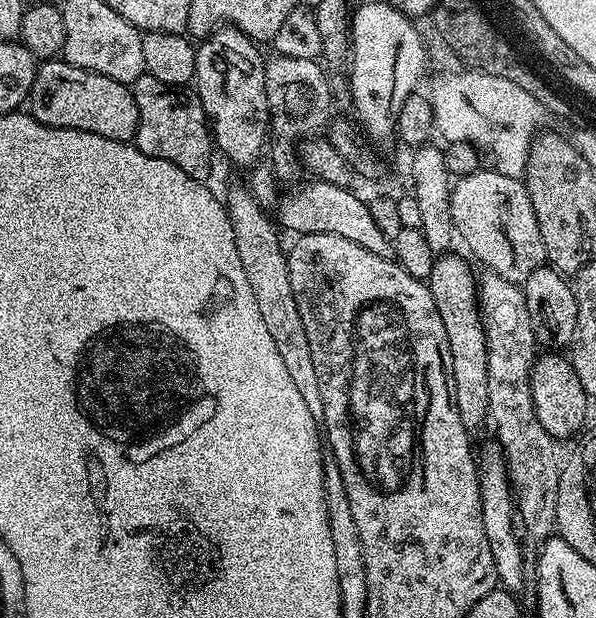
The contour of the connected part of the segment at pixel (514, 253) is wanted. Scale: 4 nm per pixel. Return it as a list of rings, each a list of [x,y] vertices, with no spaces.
[[[478,170],[458,176],[449,190],[451,218],[456,235],[469,247],[468,255],[478,260],[490,272],[507,278],[507,282],[524,285],[531,270],[546,263],[543,250],[543,234],[539,234],[539,222],[535,222],[535,210],[521,180],[495,170]]]

